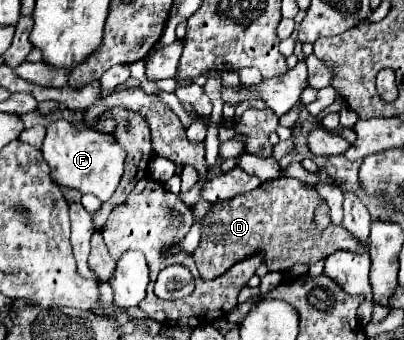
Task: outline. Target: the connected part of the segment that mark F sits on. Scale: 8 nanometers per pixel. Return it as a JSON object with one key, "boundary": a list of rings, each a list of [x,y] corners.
{"boundary":[[[64,119],[54,121],[48,127],[42,145],[42,155],[50,167],[50,177],[56,185],[78,189],[82,195],[92,193],[100,201],[108,201],[114,195],[122,179],[124,159],[126,159],[126,151],[116,143],[114,137],[110,141],[108,135],[96,129],[76,129]]]}

